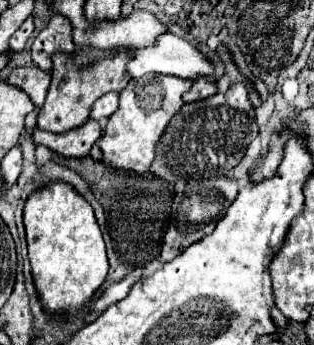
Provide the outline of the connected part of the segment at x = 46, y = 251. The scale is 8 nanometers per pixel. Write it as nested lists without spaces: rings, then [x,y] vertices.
[[[53,180],[25,200],[23,222],[31,272],[45,310],[65,314],[79,310],[105,282],[109,270],[105,242],[91,204],[71,184]]]

